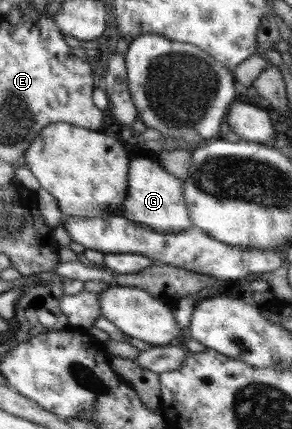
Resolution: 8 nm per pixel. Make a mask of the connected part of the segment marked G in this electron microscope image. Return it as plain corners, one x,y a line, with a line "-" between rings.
146,154
130,159
127,173
128,188
121,208
122,217
158,232
170,233
192,227
183,197
183,179
166,172
157,159

